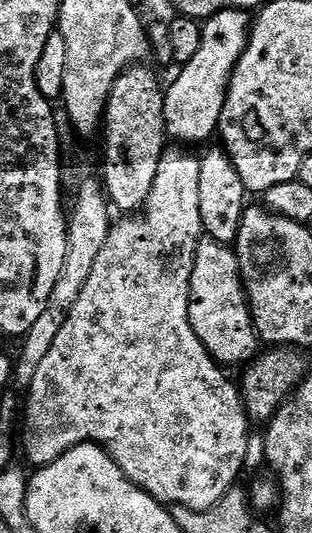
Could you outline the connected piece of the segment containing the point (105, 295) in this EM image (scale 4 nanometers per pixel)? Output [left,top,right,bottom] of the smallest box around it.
[25,147,249,513]

